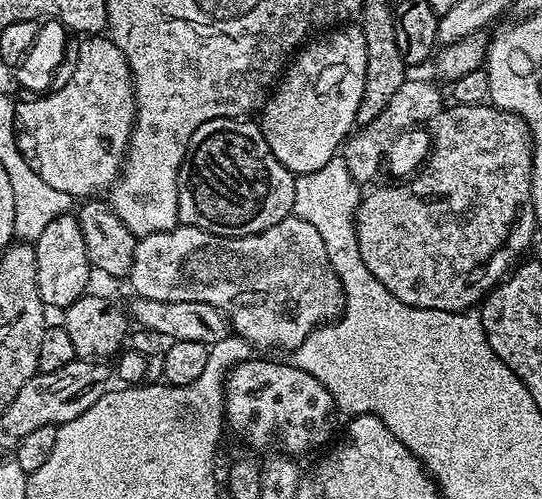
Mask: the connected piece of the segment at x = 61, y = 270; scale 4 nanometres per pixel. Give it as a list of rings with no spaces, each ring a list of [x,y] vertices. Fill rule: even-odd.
[[[75,214],[60,215],[46,225],[42,235],[34,242],[36,249],[36,272],[38,273],[38,293],[42,297],[45,308],[60,307],[66,309],[74,305],[88,290],[88,278],[94,275],[94,268],[86,257],[86,240],[82,238],[82,229],[78,225]]]

